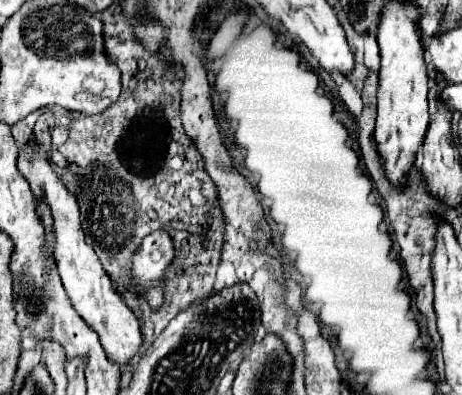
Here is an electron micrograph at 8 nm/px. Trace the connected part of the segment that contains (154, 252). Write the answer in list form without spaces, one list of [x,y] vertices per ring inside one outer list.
[[[155,231],[145,237],[141,249],[133,257],[133,277],[145,289],[149,305],[157,309],[163,303],[161,275],[175,255],[173,241],[165,231]]]

